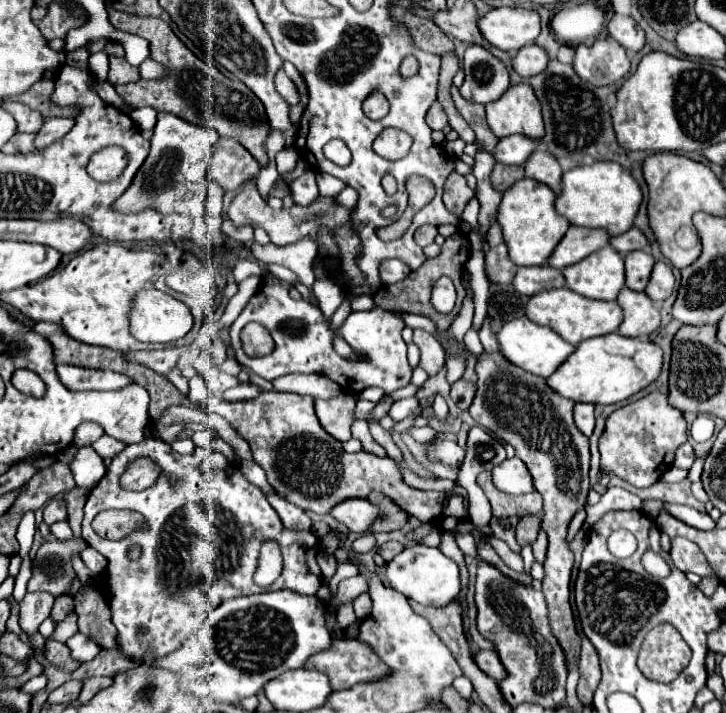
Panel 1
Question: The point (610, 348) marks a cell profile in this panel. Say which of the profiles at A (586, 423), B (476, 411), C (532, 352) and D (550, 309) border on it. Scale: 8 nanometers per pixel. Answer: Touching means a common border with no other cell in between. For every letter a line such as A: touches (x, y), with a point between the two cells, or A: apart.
A: touches (586, 402)
B: touches (558, 392)
C: touches (562, 362)
D: touches (596, 336)

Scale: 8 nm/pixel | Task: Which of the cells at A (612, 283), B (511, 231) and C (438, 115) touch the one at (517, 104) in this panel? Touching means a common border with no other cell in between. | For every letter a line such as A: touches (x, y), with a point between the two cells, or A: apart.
A: apart
B: apart
C: apart

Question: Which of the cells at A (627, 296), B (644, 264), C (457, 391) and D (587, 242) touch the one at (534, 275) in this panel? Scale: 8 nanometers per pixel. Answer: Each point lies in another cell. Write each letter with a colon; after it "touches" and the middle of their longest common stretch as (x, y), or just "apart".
A: apart
B: apart
C: apart
D: touches (553, 267)

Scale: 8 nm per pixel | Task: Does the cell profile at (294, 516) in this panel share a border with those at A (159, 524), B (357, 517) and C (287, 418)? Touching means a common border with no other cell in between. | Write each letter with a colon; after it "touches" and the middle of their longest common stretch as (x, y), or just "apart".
A: touches (279, 516)
B: apart
C: touches (292, 504)

